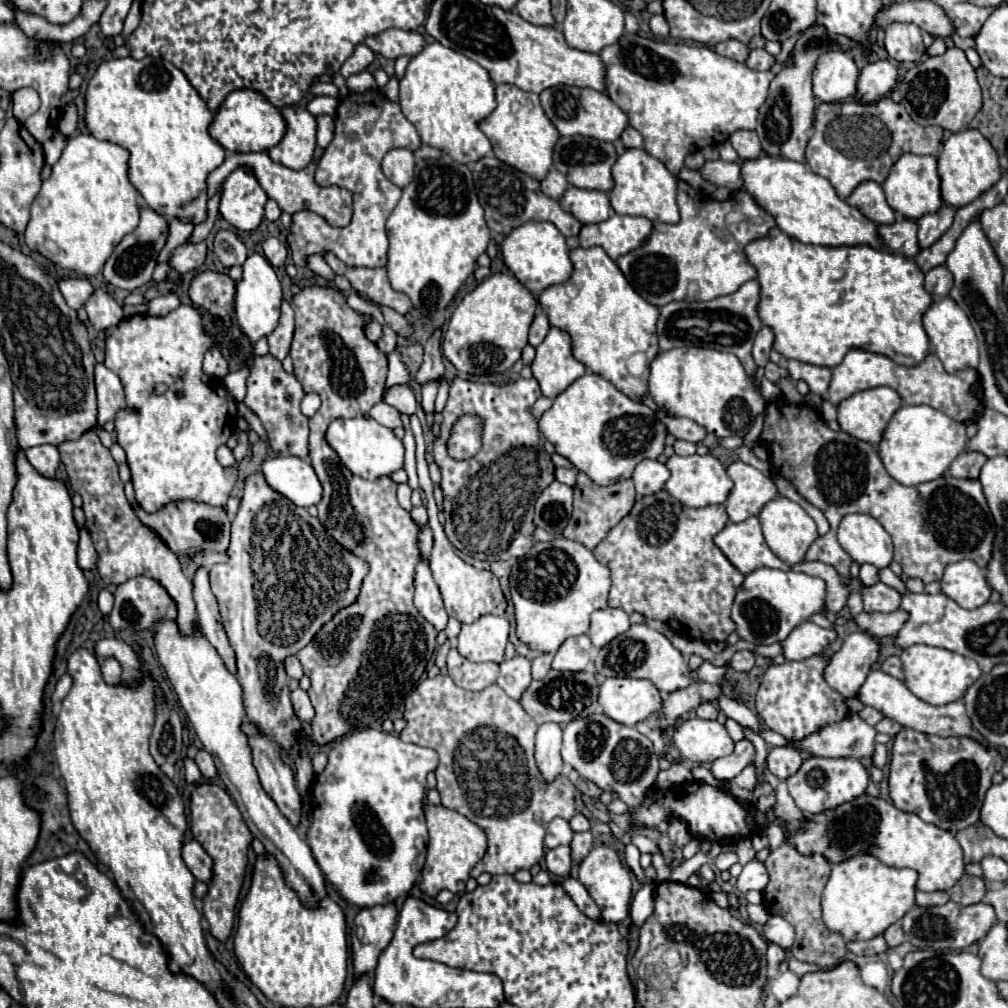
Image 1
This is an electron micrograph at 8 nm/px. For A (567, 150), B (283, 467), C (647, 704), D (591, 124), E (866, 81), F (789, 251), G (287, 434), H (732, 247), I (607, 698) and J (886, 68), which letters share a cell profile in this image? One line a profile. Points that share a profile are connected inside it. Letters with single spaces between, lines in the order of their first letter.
A
B
C I
D
E J
F
G
H

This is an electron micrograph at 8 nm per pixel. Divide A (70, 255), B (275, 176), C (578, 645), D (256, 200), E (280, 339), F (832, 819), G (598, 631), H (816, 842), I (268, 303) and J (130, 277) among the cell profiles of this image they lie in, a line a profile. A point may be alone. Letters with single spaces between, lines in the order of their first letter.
A
B
C
D
E
F H
G
I
J

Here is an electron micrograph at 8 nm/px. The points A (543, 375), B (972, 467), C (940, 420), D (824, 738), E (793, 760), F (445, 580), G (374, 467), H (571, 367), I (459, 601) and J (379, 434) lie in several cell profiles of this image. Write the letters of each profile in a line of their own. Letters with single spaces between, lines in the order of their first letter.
A H
B
C
D
E
F I
G J

